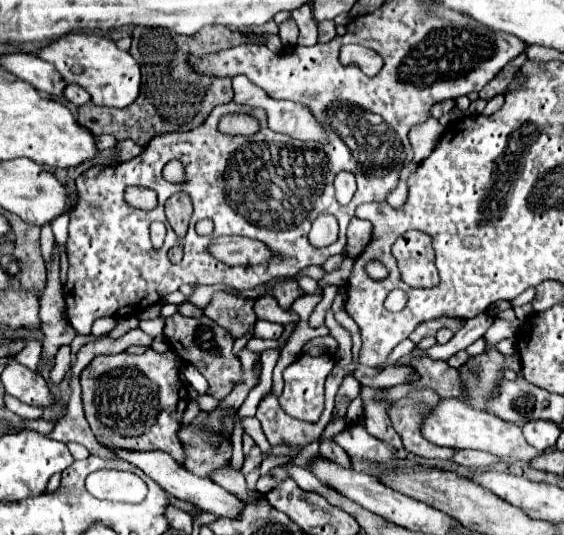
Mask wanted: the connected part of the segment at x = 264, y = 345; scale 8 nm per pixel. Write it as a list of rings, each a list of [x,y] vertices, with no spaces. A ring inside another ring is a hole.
[[[252,336],[248,340],[248,348],[256,350],[256,352],[262,352],[262,350],[268,350],[268,348],[276,348],[276,346],[278,346],[278,340],[262,340],[262,338],[256,338],[256,336]]]

